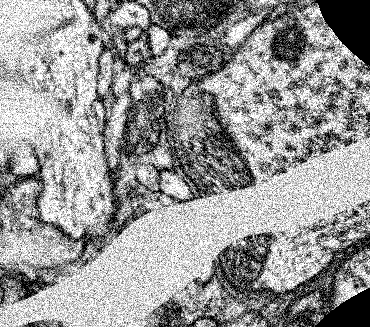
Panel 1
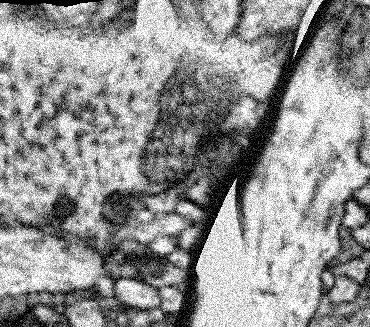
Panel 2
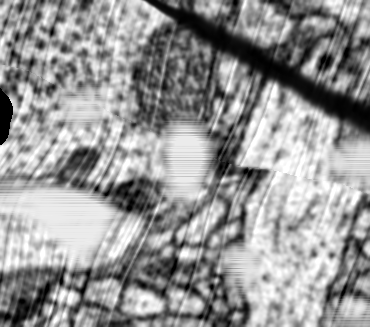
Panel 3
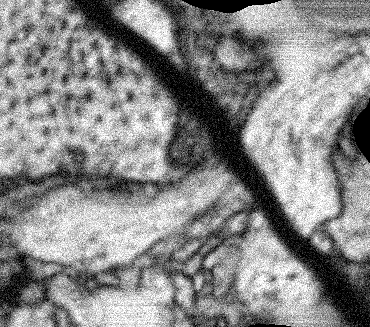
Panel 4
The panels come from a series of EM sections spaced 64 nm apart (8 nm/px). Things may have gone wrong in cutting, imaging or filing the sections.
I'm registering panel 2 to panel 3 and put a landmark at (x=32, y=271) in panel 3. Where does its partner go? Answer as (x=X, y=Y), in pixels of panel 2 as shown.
(x=15, y=291)

